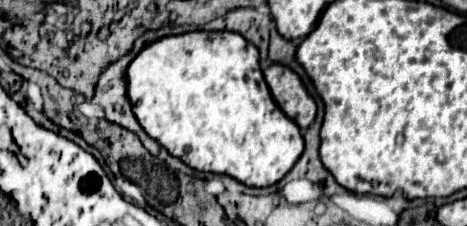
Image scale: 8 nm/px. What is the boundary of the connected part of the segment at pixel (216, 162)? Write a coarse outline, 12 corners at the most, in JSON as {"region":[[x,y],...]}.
{"region":[[240,34],[128,66],[140,126],[194,170],[280,182],[304,138]]}

